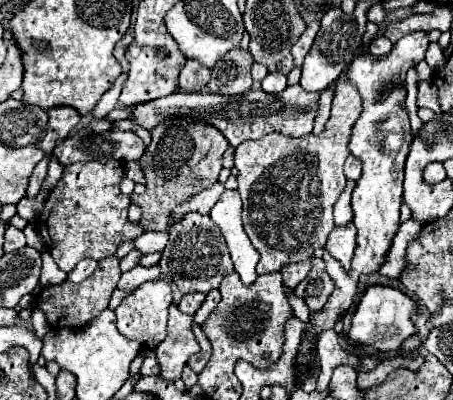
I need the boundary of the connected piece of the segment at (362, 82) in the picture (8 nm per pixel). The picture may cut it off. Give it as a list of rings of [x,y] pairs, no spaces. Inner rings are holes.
[[[412,32],[404,38],[400,38],[390,54],[386,56],[374,56],[370,52],[358,54],[350,68],[346,70],[346,80],[360,92],[362,98],[362,114],[356,120],[350,136],[350,154],[356,156],[362,162],[362,176],[357,182],[348,180],[346,188],[342,190],[338,202],[334,204],[334,224],[342,226],[352,220],[354,210],[354,226],[358,228],[358,248],[354,252],[350,272],[342,268],[342,264],[334,259],[328,250],[324,250],[322,259],[330,263],[330,278],[334,280],[336,288],[330,294],[325,306],[310,318],[310,328],[304,336],[304,342],[300,346],[298,356],[298,368],[300,374],[308,372],[308,360],[312,358],[314,342],[318,340],[318,334],[332,328],[340,319],[341,314],[346,313],[356,290],[356,282],[360,274],[376,272],[378,266],[384,262],[384,256],[390,248],[390,242],[400,226],[400,204],[402,204],[402,178],[404,178],[404,160],[408,156],[408,148],[412,142],[412,130],[406,110],[402,108],[402,102],[406,100],[406,72],[416,66],[420,60],[424,60],[424,54],[428,50],[428,34],[426,32]],[[356,184],[356,188],[354,188]],[[350,194],[352,194],[352,206],[350,206]]]

